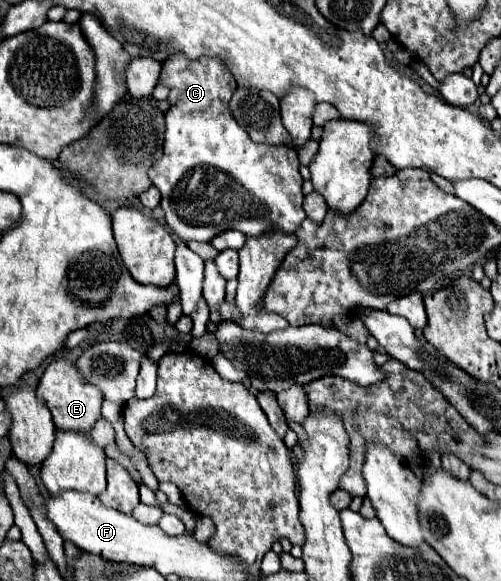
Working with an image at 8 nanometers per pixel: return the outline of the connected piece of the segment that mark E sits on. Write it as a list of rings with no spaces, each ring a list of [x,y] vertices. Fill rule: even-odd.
[[[56,359],[46,367],[36,387],[36,397],[46,407],[50,407],[54,425],[58,427],[56,431],[90,431],[92,425],[102,417],[100,407],[104,401],[104,393],[96,385],[90,385],[88,381],[84,381],[82,375],[78,373],[76,363],[68,359]]]

